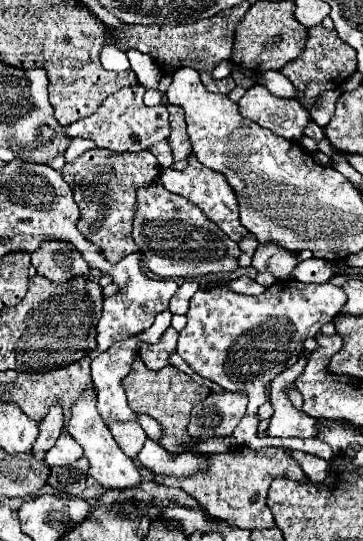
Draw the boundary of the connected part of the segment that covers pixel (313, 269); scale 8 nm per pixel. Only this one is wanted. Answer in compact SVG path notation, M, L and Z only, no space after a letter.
M319 258L299 262L290 278L303 283L325 283L333 276L333 264Z

